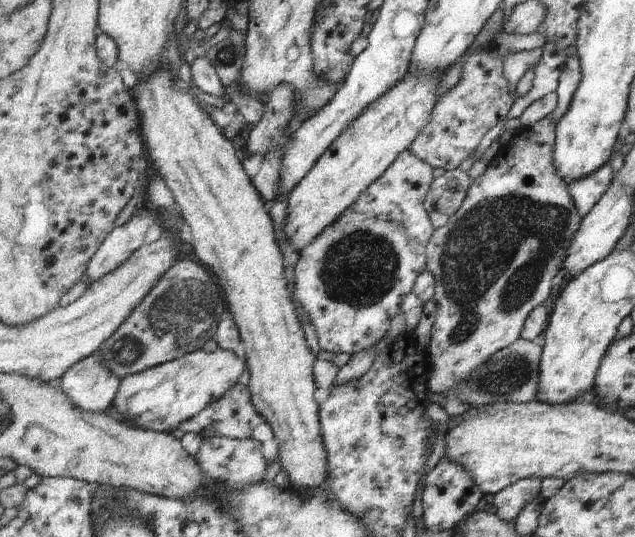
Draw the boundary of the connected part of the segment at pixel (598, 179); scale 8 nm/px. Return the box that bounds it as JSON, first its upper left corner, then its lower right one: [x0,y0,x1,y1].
[565,164,613,218]

